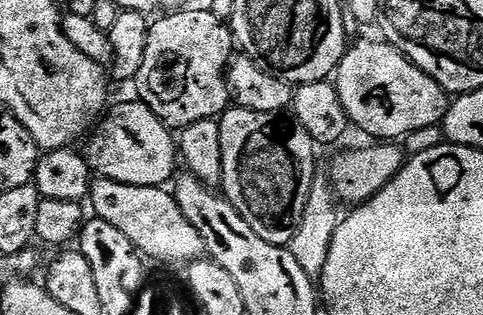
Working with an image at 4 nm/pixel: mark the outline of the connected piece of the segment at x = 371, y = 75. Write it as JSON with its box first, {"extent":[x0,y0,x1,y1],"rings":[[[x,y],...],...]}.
{"extent":[334,39,450,142],"rings":[[[383,39],[360,40],[356,45],[354,44],[340,59],[340,67],[334,73],[334,83],[348,119],[355,127],[357,124],[366,135],[377,136],[375,138],[377,141],[396,142],[407,137],[409,132],[435,128],[443,121],[444,115],[448,113],[450,96],[440,87],[439,82],[427,76],[418,65],[412,63],[393,44]]]}

